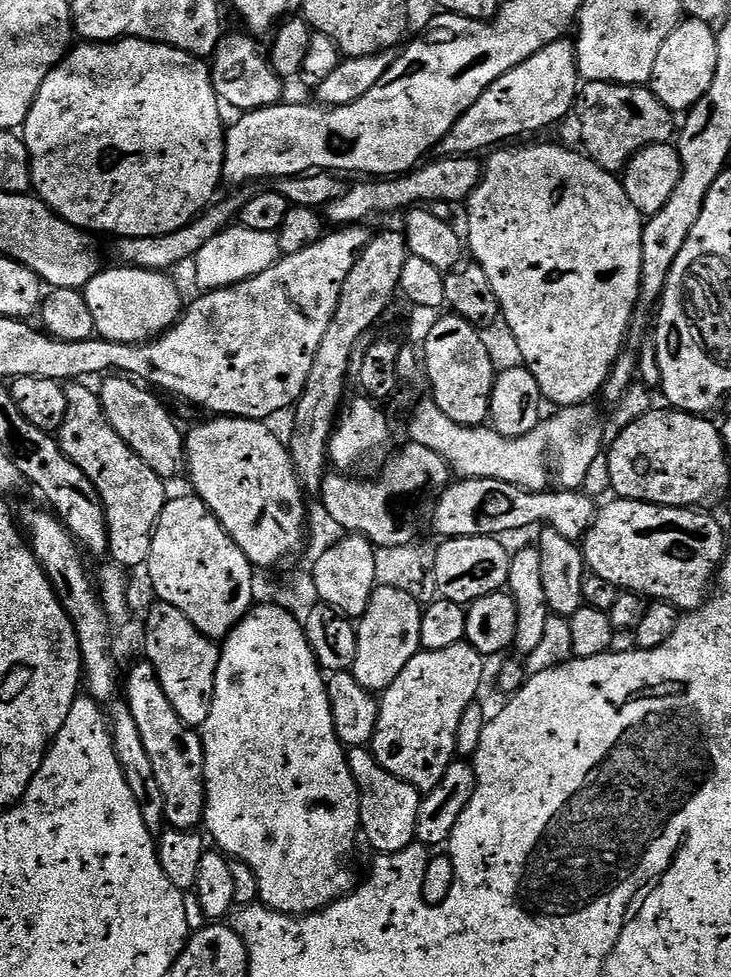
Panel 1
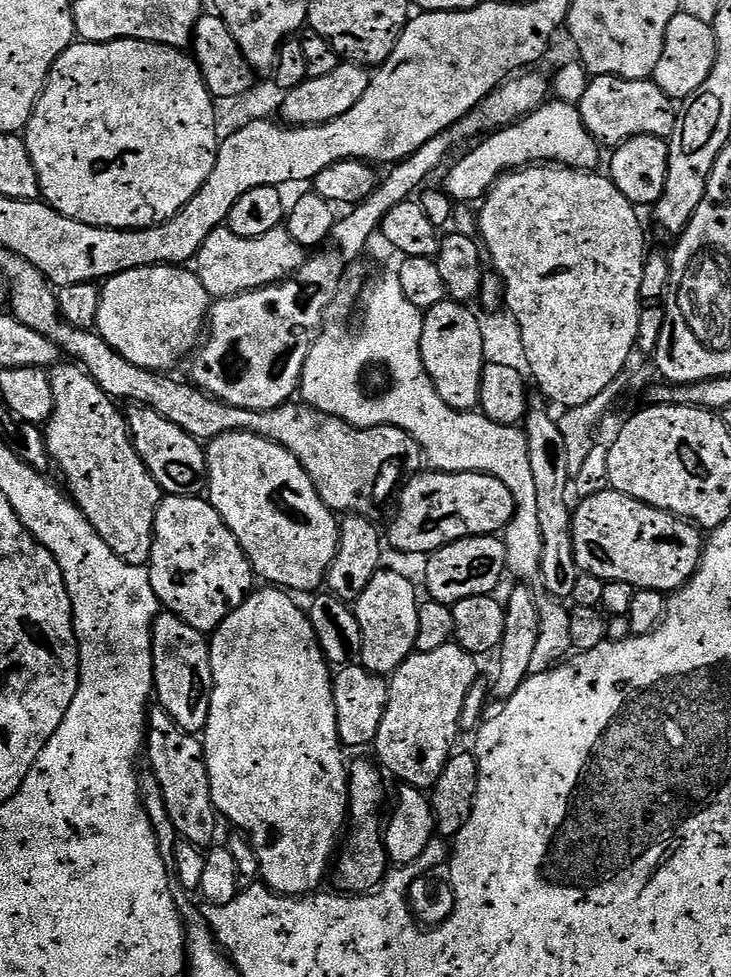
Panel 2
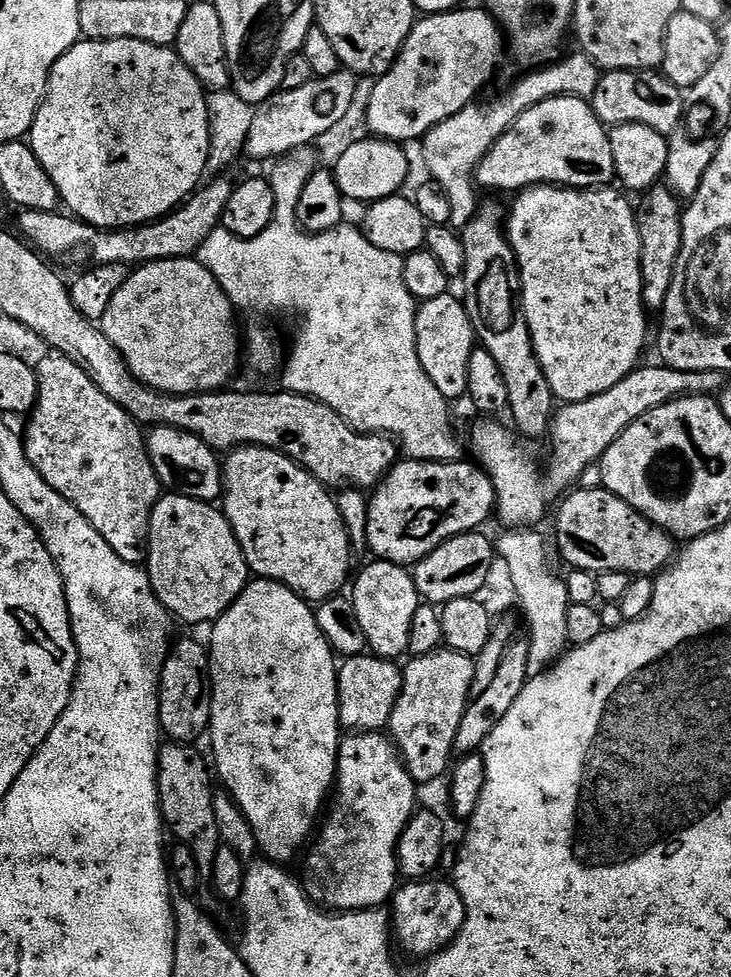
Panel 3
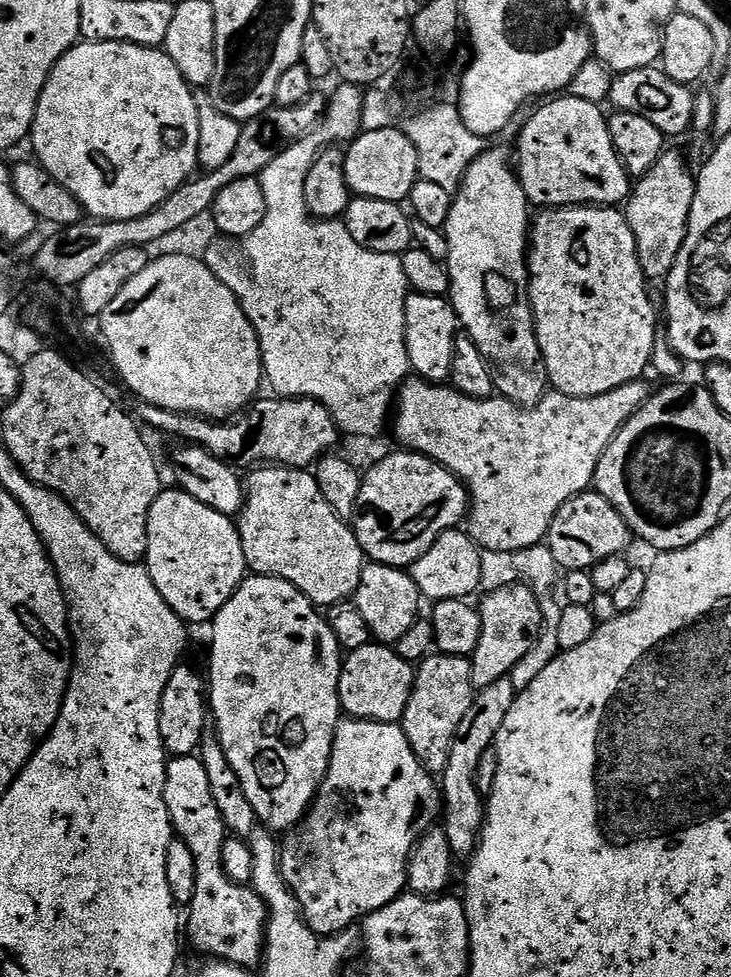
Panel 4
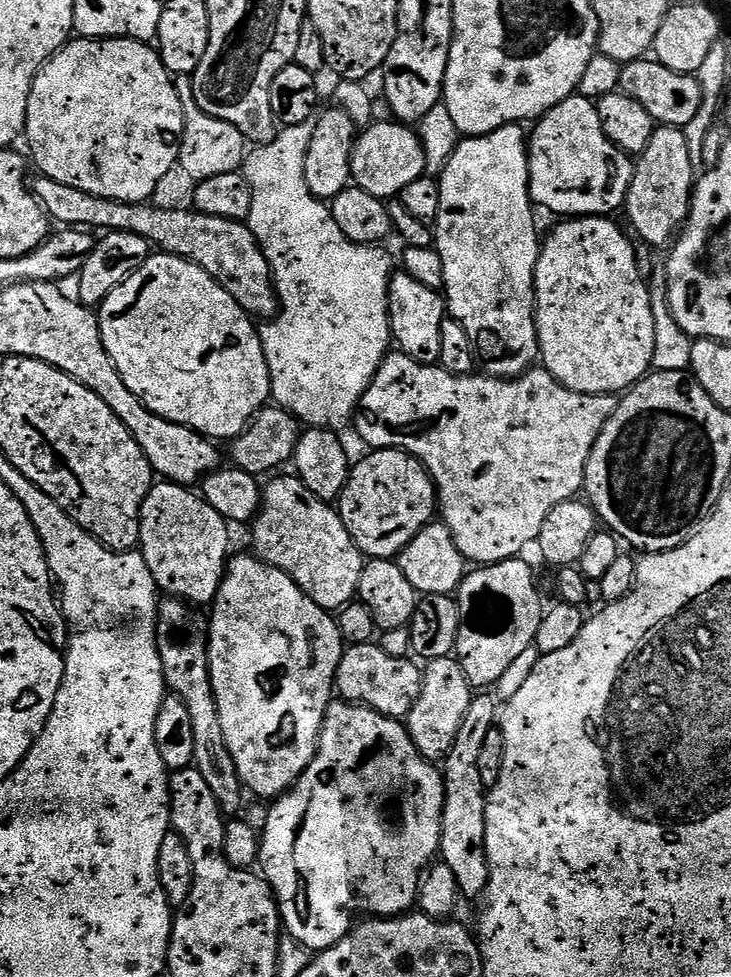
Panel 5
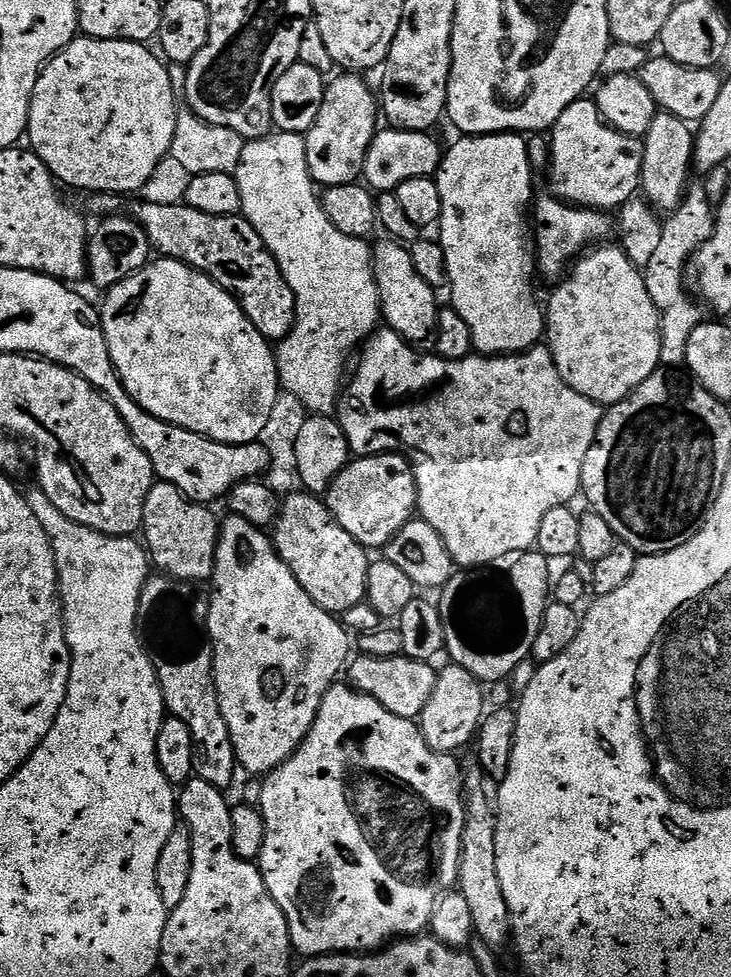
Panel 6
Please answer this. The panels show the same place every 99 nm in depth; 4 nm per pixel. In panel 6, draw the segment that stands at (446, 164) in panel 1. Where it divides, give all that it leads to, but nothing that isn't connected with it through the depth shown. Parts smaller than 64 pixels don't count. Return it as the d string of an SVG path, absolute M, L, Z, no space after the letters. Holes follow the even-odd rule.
M595 99L575 100L550 129L551 191L581 208L619 210L641 191L644 142L605 124Z

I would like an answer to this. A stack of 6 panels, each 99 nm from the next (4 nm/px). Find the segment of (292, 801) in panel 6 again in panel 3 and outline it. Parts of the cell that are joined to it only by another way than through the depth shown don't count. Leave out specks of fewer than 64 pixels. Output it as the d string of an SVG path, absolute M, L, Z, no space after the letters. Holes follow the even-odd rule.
M353 731L341 739L336 759L334 799L327 805L324 825L321 828L319 825L316 845L314 840L307 849L308 857L307 852L303 857L302 887L313 904L338 912L357 912L360 908L379 909L391 901L398 887L396 844L412 813L417 811L416 791L416 781L406 770L395 743L387 735Z

